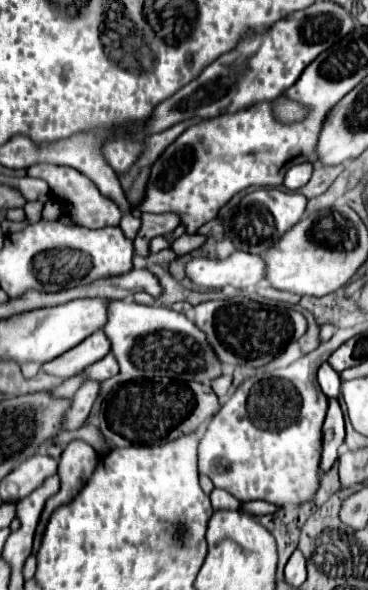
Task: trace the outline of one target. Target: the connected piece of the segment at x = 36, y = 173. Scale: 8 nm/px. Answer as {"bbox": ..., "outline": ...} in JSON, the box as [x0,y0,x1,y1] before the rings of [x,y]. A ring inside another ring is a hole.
{"bbox":[30,164,121,228],"outline":[[[33,164],[30,167],[30,173],[33,178],[45,180],[49,184],[51,192],[57,196],[57,200],[67,200],[69,205],[72,204],[72,210],[68,216],[77,226],[105,228],[105,226],[117,226],[119,224],[121,210],[117,206],[113,206],[113,202],[109,202],[105,196],[101,196],[97,186],[89,178],[85,178],[81,172],[67,168],[67,166],[57,166],[57,164]]]}

